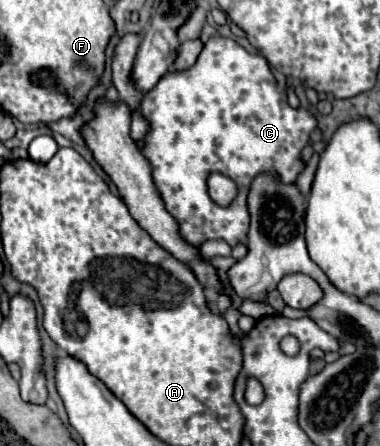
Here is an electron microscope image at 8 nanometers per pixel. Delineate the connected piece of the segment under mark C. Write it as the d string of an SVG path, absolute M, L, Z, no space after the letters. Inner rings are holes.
M213 36L203 46L197 62L185 72L169 72L159 84L143 96L141 112L151 124L151 132L145 138L143 154L151 162L155 186L181 226L181 236L193 246L201 246L205 240L221 238L231 246L245 242L249 232L249 208L245 208L245 196L251 182L259 174L277 174L283 184L295 182L303 170L301 150L305 148L311 130L317 120L303 108L291 108L287 96L277 92L275 76L263 54L251 54L231 38ZM211 172L225 174L237 184L237 198L229 206L217 206L207 194L207 176Z

